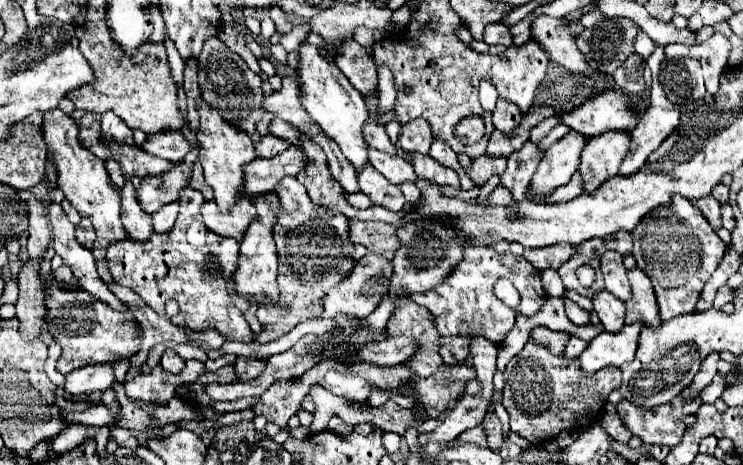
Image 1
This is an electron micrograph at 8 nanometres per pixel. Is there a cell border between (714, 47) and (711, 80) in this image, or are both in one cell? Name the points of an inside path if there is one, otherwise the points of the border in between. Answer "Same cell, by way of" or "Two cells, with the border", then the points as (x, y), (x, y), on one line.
Same cell, by way of (712, 79)

